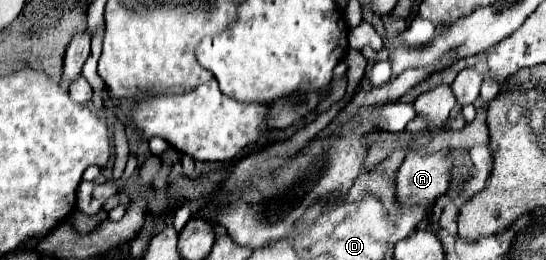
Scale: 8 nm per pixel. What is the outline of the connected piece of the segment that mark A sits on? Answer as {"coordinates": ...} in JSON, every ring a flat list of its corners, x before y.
{"coordinates":[[409,149,397,173,397,199,403,205,431,205,449,187,453,171,451,149,419,153]]}

